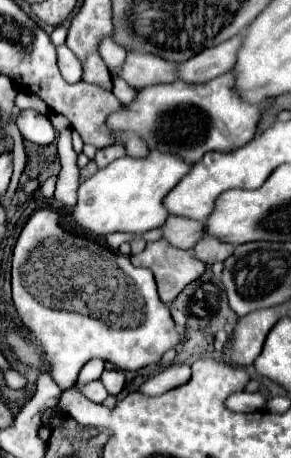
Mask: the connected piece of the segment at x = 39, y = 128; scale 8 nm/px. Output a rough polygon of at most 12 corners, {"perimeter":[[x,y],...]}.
{"perimeter":[[24,110],[16,126],[24,140],[46,146],[56,138],[48,116]]}

